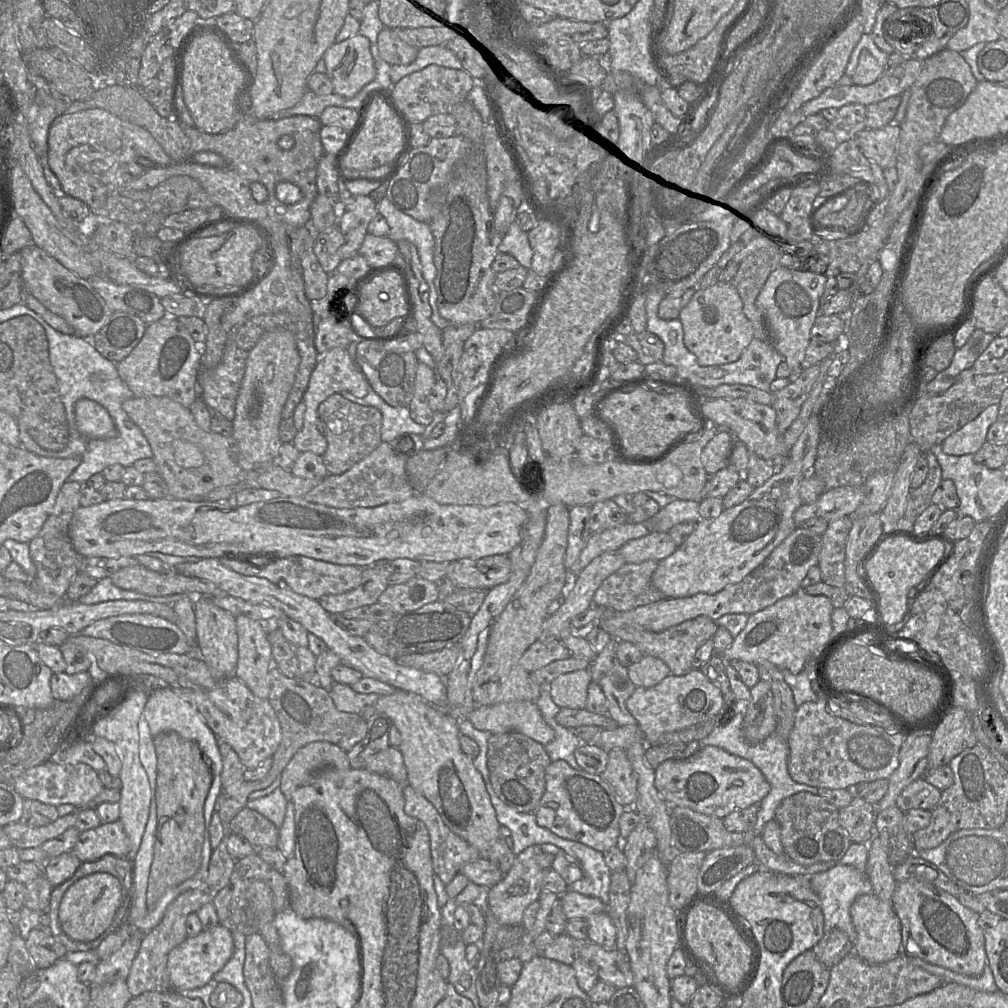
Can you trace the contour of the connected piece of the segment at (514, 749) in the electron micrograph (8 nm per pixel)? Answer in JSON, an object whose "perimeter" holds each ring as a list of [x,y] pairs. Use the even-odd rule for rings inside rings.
{"perimeter":[[[492,733],[488,739],[487,765],[496,795],[519,812],[535,813],[545,793],[545,772],[552,763],[544,745],[519,733]]]}

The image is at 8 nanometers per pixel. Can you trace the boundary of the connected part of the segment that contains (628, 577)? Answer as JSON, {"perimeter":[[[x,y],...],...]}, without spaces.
{"perimeter":[[[658,562],[625,563],[602,582],[594,594],[593,604],[623,612],[664,599],[664,595],[651,584]]]}

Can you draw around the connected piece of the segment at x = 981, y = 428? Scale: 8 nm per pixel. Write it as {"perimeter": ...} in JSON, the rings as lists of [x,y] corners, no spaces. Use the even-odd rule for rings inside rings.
{"perimeter":[[[992,404],[985,408],[975,419],[949,435],[941,443],[947,455],[974,455],[987,441],[987,431],[998,420],[999,405]]]}

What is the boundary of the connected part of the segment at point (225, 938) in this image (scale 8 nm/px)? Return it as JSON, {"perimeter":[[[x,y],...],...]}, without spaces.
{"perimeter":[[[220,924],[209,930],[202,930],[195,937],[187,937],[168,955],[167,970],[174,990],[184,992],[206,985],[213,979],[215,973],[224,967],[233,952],[232,933]]]}

